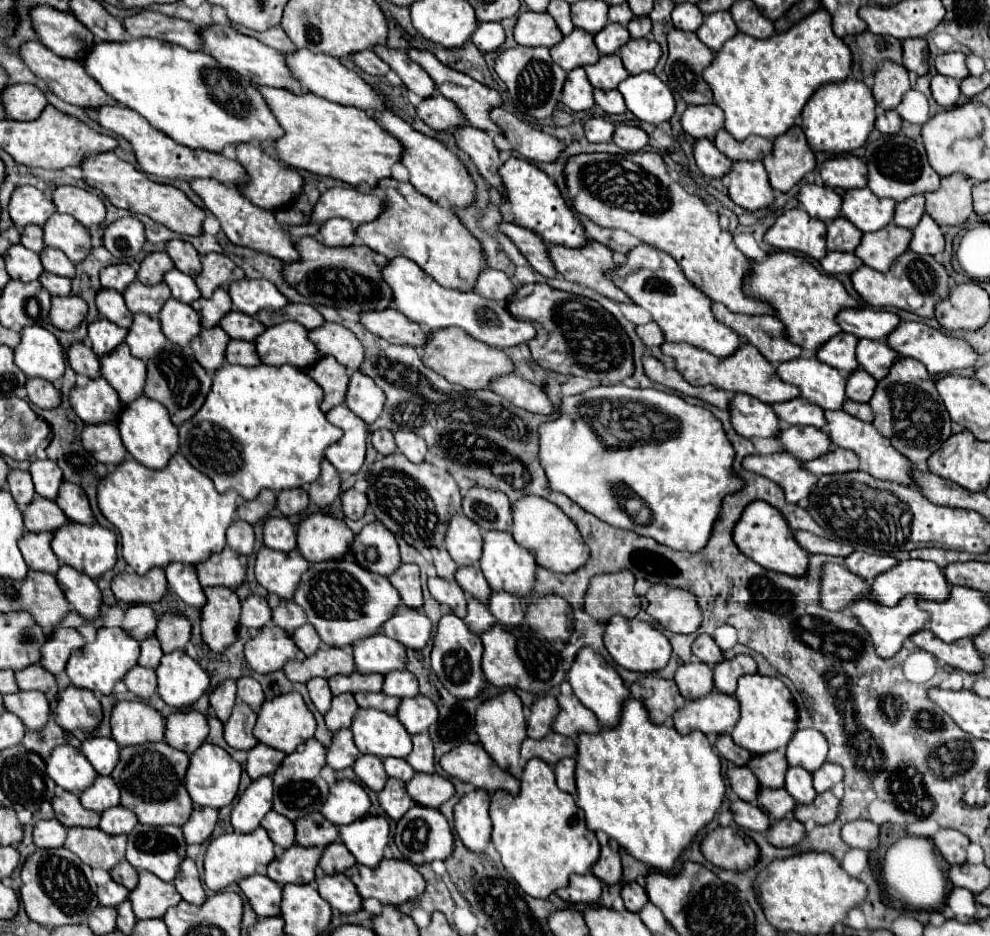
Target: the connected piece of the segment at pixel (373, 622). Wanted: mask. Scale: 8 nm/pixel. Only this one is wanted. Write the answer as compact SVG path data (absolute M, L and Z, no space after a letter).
M347 559L311 565L295 591L293 601L305 609L307 621L329 647L347 647L363 637L379 633L389 615L401 605L399 593L387 577L375 575Z

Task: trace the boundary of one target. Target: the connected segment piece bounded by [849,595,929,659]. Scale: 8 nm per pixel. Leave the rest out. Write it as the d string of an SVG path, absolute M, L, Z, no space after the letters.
M861 595L861 597L857 597L857 599L851 603L849 611L851 611L853 617L867 629L867 633L869 633L871 639L873 639L875 653L877 653L879 657L883 657L883 659L893 657L893 655L901 649L903 641L905 641L909 635L913 635L915 631L919 631L919 629L925 627L927 617L929 617L925 611L921 611L921 609L917 607L917 597L915 597L915 595L907 595L907 599L903 599L903 603L897 603L895 607L883 607L883 605L877 603L871 595Z

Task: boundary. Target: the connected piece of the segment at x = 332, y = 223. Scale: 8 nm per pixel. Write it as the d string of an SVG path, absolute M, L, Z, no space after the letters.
M329 219L321 225L317 237L329 247L347 247L355 243L355 227L347 219Z

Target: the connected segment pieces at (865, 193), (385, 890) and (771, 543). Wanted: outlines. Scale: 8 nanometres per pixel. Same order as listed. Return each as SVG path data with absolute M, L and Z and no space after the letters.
M869 187L849 189L843 197L841 213L863 233L879 231L893 221L897 203L893 199L877 197Z
M383 859L377 869L353 865L345 875L355 883L363 899L375 897L387 905L401 905L425 891L423 875L409 861Z
M763 501L749 503L743 509L743 515L739 517L739 523L735 523L733 539L735 539L735 545L739 547L739 551L743 551L743 555L749 555L751 561L759 563L765 569L787 573L793 577L801 577L807 569L807 551L803 551L797 545L791 529L787 527L787 521L769 503L763 503Z

